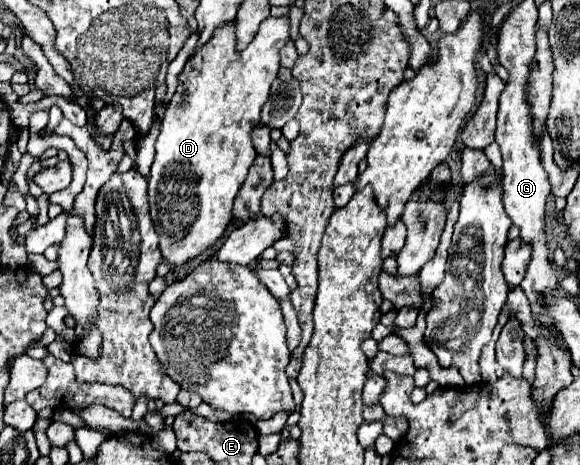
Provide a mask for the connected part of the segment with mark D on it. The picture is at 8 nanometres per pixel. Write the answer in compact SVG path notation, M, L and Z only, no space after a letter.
M268 17L260 23L260 29L252 43L244 51L236 51L234 23L220 25L214 37L192 55L180 73L178 89L162 117L160 135L156 141L156 159L148 177L148 203L152 225L160 237L160 253L166 263L180 267L202 251L210 249L228 229L232 221L232 205L238 195L248 169L254 163L256 149L250 141L254 125L260 121L262 105L268 101L270 85L280 67L280 49L290 37L288 17Z

